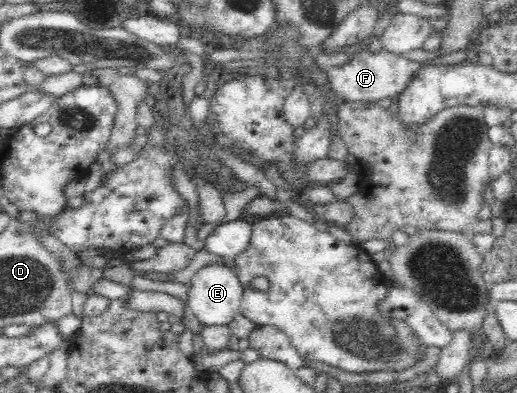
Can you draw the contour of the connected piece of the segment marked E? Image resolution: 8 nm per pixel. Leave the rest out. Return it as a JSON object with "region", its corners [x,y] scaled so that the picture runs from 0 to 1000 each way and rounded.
{"region":[[[402,672],[375,697],[362,743],[362,776],[395,830],[439,827],[458,799],[466,799],[470,743],[472,730],[451,687],[433,672]]]}

